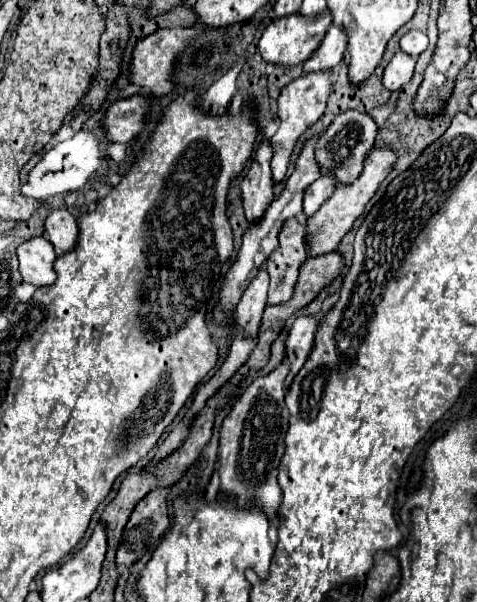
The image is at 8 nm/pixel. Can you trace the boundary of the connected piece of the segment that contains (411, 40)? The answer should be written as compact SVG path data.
M409 30L401 38L401 50L409 56L419 56L427 48L427 34L419 30Z

